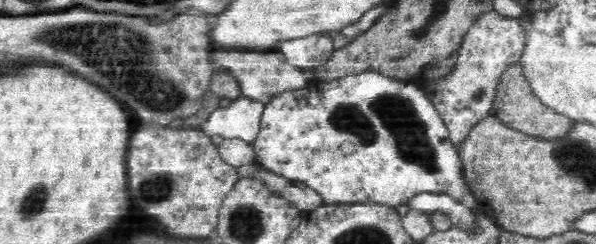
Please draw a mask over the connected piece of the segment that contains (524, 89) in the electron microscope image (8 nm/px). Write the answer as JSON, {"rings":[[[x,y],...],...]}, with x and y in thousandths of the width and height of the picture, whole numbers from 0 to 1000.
{"rings":[[[856,266],[842,299],[834,344],[829,439],[824,467],[862,533],[879,549],[896,553],[899,566],[933,570],[956,533],[963,496],[950,471],[936,467],[923,439],[913,430],[889,361],[883,332],[876,266]]]}

